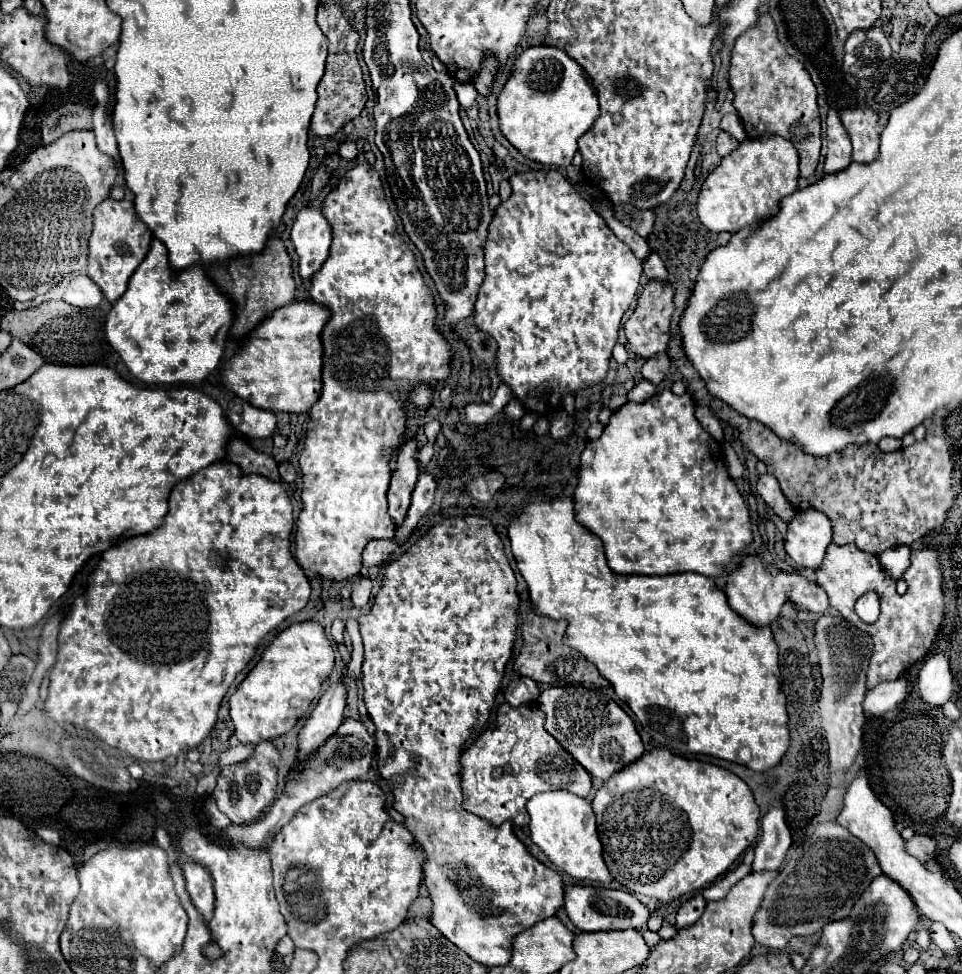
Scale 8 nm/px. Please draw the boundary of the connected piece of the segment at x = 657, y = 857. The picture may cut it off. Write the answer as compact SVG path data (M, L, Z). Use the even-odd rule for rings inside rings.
M669 749L647 751L621 773L615 773L603 783L591 805L603 843L603 859L613 879L633 895L655 897L663 903L697 893L725 875L735 859L755 843L759 833L761 813L743 779L717 765L673 755Z

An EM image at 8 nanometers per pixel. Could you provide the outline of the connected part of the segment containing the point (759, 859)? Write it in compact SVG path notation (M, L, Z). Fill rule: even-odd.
M771 807L761 819L761 837L755 845L753 871L777 871L791 843L793 841L785 821L785 811L781 807Z

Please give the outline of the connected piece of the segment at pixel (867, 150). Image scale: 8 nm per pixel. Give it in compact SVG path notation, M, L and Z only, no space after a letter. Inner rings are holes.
M845 109L841 111L841 121L851 137L853 155L857 163L871 163L879 155L879 133L877 133L877 113L871 109Z

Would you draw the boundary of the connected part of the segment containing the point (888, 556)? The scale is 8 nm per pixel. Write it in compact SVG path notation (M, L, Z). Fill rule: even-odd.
M891 547L891 549L887 549L881 557L879 557L879 561L881 561L881 565L883 565L883 569L891 575L891 577L895 577L895 579L899 579L905 571L903 569L907 569L907 565L909 565L909 555L911 555L911 547Z

